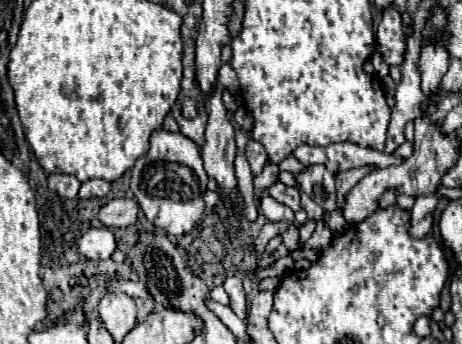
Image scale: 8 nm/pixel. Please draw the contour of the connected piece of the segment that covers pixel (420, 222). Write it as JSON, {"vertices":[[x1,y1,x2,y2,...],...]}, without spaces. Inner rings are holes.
{"vertices":[[435,195,415,199,415,205,411,209,411,227,409,227,409,235,413,239,421,239,431,231,431,219,433,219,431,215,435,207,437,207]]}

